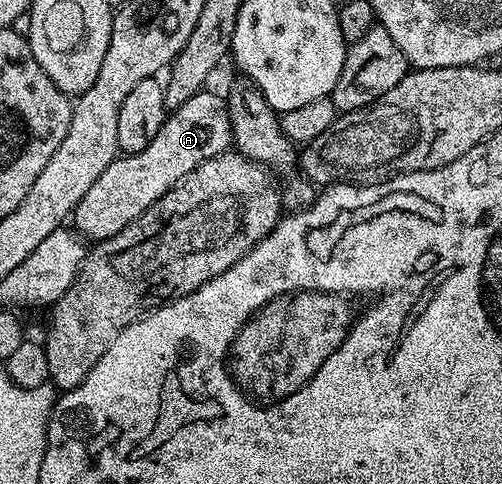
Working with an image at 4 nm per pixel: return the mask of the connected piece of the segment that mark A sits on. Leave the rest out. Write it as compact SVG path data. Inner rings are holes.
M203 88L184 104L167 113L156 136L138 154L122 154L115 158L84 192L72 215L72 226L83 239L100 243L116 236L136 216L140 216L153 202L160 200L177 182L184 180L204 160L231 149L234 137L230 123L230 108L225 97ZM94 238L94 239L90 239Z

